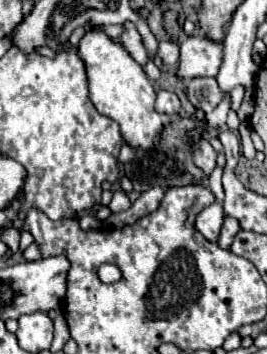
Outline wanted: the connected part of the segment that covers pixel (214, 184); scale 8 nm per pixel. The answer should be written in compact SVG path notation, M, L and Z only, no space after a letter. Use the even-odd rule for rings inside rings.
M216 167L213 170L213 172L209 175L209 180L208 180L208 187L214 194L216 201L220 203L223 203L225 197L222 185L222 174L223 174L223 168Z

